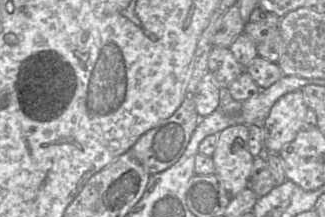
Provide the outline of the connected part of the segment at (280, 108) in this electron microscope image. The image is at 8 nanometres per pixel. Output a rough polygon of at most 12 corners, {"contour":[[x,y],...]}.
{"contour":[[300,90],[283,95],[264,121],[265,147],[278,154],[303,129]]}

